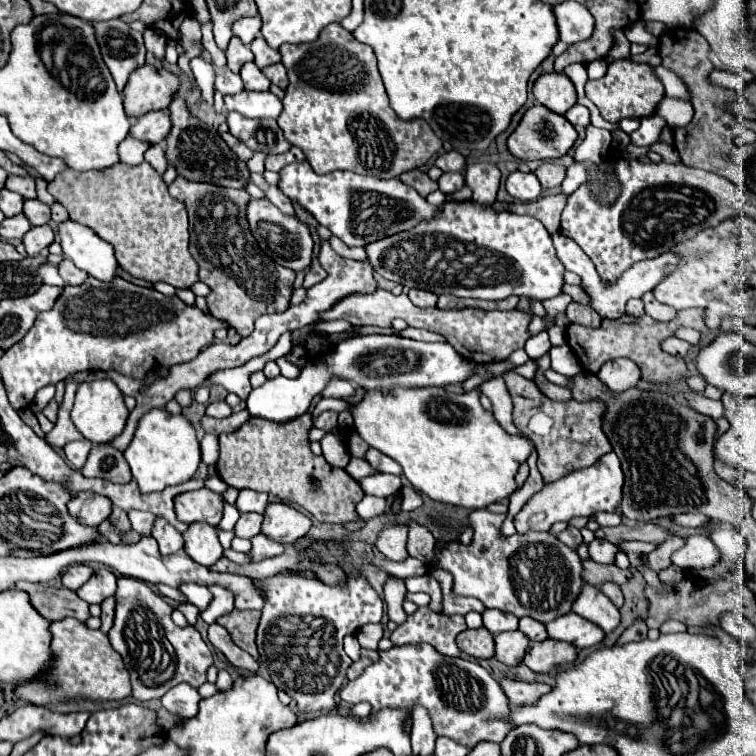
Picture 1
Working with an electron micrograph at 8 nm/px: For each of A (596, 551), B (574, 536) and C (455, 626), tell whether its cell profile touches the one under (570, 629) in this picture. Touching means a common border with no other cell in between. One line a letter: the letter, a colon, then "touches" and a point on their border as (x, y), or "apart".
A: apart
B: apart
C: apart

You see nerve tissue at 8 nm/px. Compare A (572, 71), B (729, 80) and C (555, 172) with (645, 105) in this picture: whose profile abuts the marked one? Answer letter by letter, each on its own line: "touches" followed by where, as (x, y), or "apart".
A: touches (584, 86)
B: apart
C: apart

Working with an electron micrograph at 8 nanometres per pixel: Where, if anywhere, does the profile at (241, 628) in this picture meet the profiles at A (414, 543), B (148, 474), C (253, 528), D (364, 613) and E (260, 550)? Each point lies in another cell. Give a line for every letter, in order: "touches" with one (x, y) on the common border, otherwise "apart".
A: apart
B: apart
C: apart
D: touches (256, 634)
E: apart

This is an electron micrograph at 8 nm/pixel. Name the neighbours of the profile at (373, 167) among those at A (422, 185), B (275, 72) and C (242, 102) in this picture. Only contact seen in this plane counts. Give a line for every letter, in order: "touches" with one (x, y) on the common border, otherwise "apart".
A: touches (408, 170)
B: touches (286, 74)
C: touches (282, 109)

